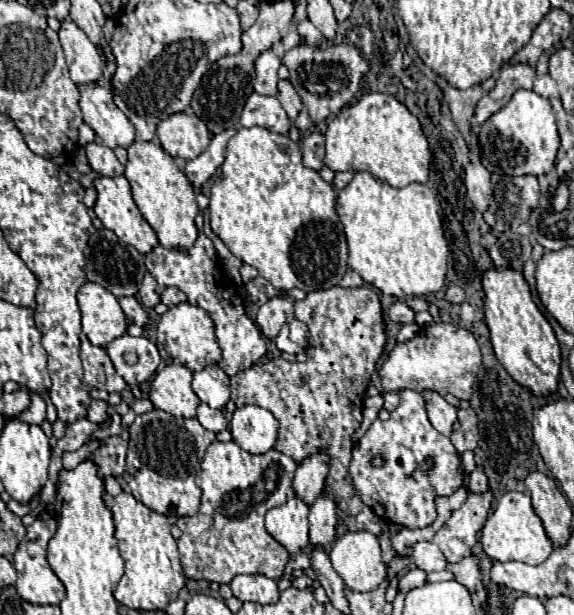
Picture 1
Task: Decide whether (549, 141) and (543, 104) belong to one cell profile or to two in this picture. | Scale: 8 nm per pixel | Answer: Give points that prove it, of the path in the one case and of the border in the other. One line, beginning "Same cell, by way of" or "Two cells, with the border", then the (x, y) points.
Same cell, by way of (541, 123)

